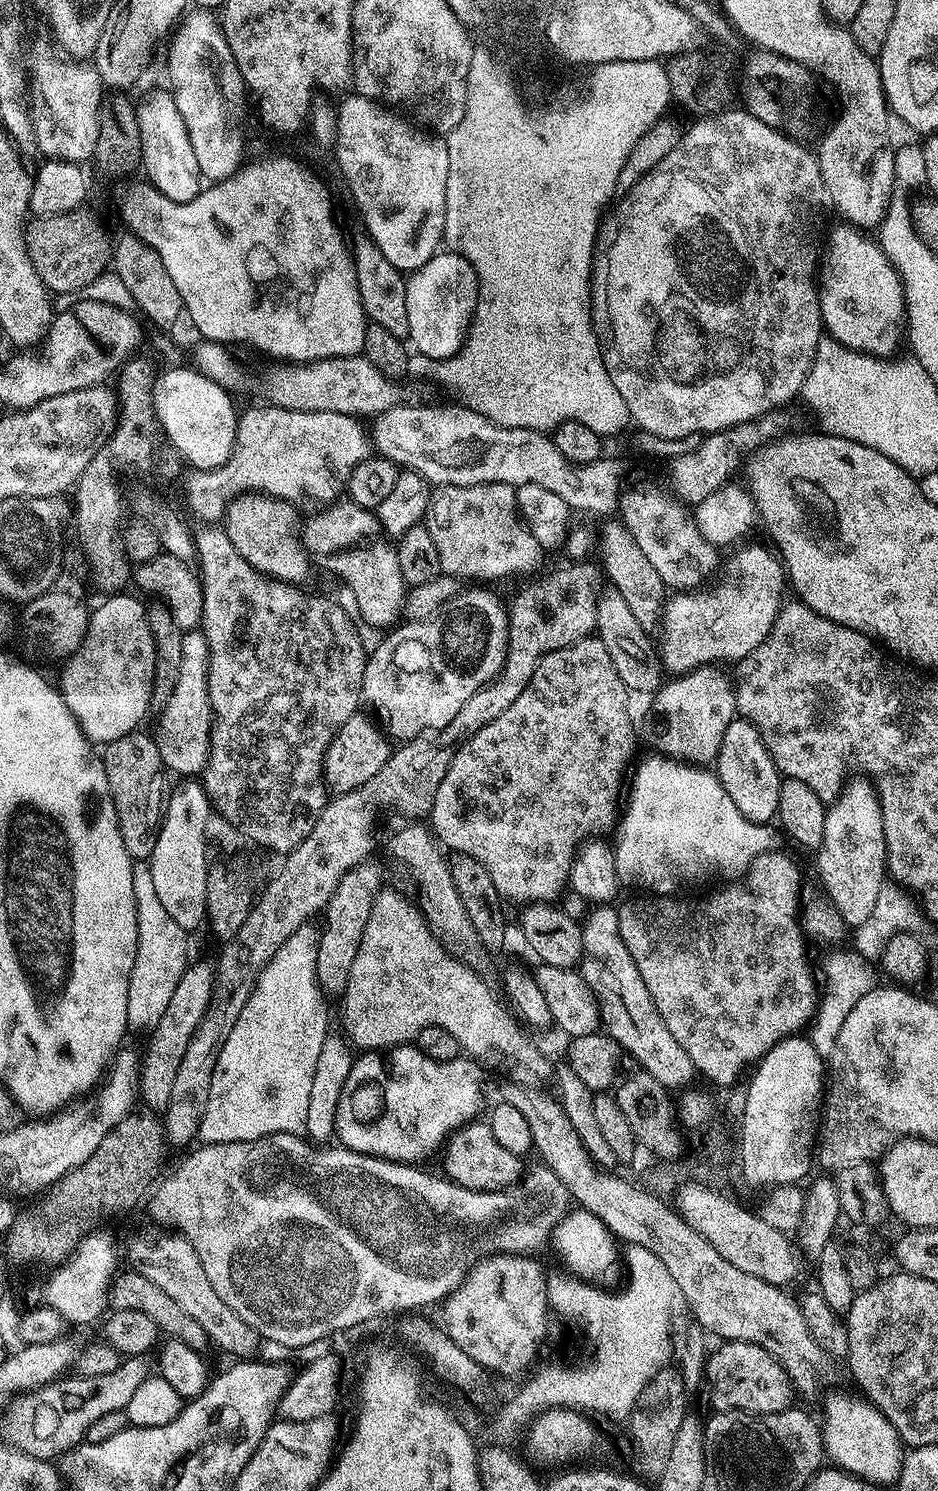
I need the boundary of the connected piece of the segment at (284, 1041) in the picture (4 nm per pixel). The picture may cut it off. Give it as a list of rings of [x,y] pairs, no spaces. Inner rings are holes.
[[[311,923],[303,924],[270,958],[270,962],[262,970],[246,1006],[242,1006],[242,1014],[238,1014],[238,1022],[234,1022],[234,1030],[230,1030],[230,1038],[222,1046],[218,1054],[218,1062],[214,1066],[214,1078],[210,1082],[210,1102],[206,1102],[206,1114],[200,1123],[199,1139],[204,1144],[250,1144],[255,1140],[267,1140],[269,1138],[292,1138],[295,1132],[304,1132],[306,1126],[306,1109],[310,1106],[310,1085],[314,1083],[314,1066],[318,1066],[318,1054],[322,1051],[322,1042],[329,1039],[328,1020],[324,1017],[324,1004],[322,993],[316,982],[316,959],[318,958],[319,931]]]

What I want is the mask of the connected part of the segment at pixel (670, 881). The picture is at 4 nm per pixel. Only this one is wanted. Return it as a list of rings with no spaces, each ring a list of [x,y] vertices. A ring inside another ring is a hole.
[[[648,754],[644,761],[636,768],[636,773],[632,776],[632,789],[628,792],[628,809],[623,809],[622,815],[619,817],[618,823],[615,825],[616,844],[614,843],[614,857],[616,860],[616,875],[621,881],[624,880],[628,884],[637,884],[644,892],[656,892],[657,897],[668,898],[679,890],[683,884],[688,884],[691,880],[704,880],[707,876],[740,876],[743,877],[749,866],[756,860],[761,852],[767,852],[773,847],[771,827],[768,824],[755,824],[753,820],[747,820],[742,814],[742,810],[738,810],[738,806],[734,806],[734,802],[730,802],[730,794],[726,794],[726,790],[720,784],[720,780],[707,767],[697,766],[687,762],[681,762],[670,756],[662,756],[659,754]]]

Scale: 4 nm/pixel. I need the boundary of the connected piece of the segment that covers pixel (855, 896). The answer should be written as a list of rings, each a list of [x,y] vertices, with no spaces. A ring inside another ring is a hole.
[[[864,782],[861,788],[851,788],[828,808],[826,834],[822,834],[822,846],[815,856],[819,887],[834,902],[845,925],[854,930],[878,910],[876,903],[880,900],[880,887],[886,881],[888,851],[879,801],[871,785]]]

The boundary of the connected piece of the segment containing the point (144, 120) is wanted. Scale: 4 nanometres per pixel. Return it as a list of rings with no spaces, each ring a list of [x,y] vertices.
[[[165,91],[158,92],[136,104],[138,130],[142,138],[140,158],[147,183],[154,185],[166,198],[174,202],[190,202],[202,190],[202,177],[194,149],[190,147],[190,134],[186,134],[186,122],[178,114],[178,106]]]

